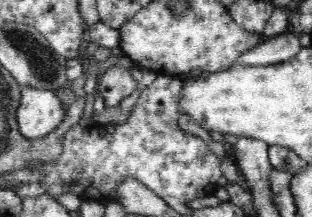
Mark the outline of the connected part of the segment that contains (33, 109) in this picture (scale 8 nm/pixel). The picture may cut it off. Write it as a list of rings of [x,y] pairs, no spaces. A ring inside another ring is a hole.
[[[24,88],[18,110],[20,134],[28,140],[38,140],[56,132],[66,118],[62,100],[52,90]]]

